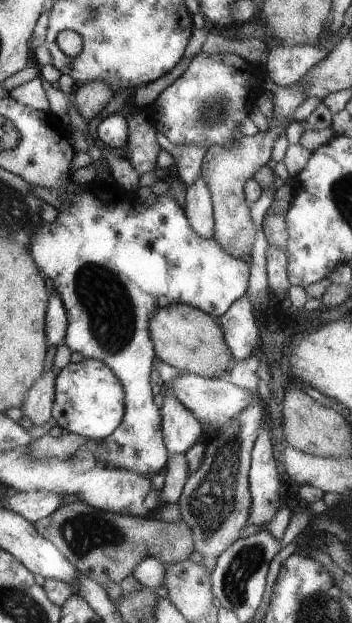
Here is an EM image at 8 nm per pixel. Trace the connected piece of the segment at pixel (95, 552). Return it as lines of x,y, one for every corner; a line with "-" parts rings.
77,500
60,507
51,516
42,518
35,523
41,537
55,545
79,569
80,573
105,587
109,583
119,584
128,577
133,569
145,558
155,557
165,563
173,564
187,560
194,552
194,540
191,529
183,522
171,523
152,518
107,514
92,509
84,502

